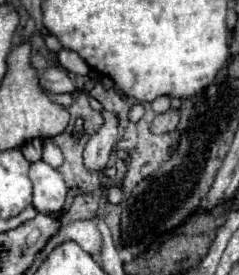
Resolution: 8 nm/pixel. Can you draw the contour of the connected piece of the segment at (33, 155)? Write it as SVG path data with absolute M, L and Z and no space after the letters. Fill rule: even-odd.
M34 138L34 140L30 140L28 144L22 145L20 150L24 154L25 158L31 163L41 160L42 158L41 139Z

